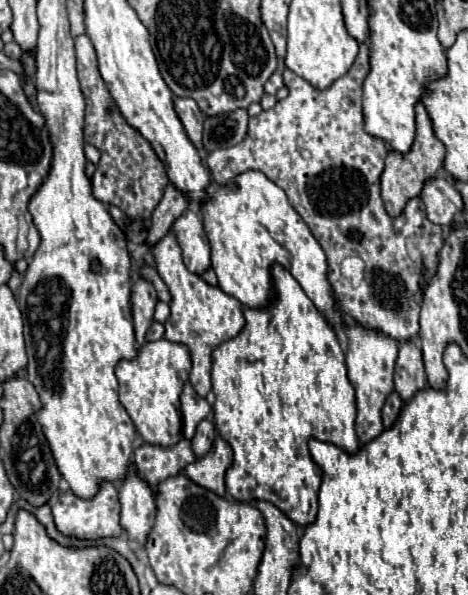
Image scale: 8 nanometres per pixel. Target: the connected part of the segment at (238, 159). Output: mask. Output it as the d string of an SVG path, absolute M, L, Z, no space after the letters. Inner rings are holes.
M363 42L359 44L359 54L357 54L357 60L355 64L351 66L349 74L345 74L343 78L339 78L337 82L333 82L333 86L329 86L329 90L313 90L313 86L309 86L303 78L299 78L297 74L293 74L291 70L285 70L283 72L283 80L285 80L285 86L289 88L289 96L281 102L277 102L271 110L267 112L261 112L259 116L253 116L249 118L249 130L247 130L247 136L243 142L239 142L237 146L229 146L229 148L217 148L213 150L211 154L205 156L205 164L211 168L211 174L213 174L213 180L215 184L219 186L229 186L233 184L233 178L237 178L239 174L243 172L249 172L249 170L259 170L263 172L271 182L275 182L279 188L283 188L283 192L287 194L289 198L289 204L293 206L293 210L303 218L303 222L309 226L309 230L313 232L313 236L317 238L317 242L323 246L323 250L327 252L327 258L329 258L329 282L335 290L335 296L339 300L339 304L343 306L345 314L349 314L351 318L355 318L363 328L367 330L377 330L379 334L385 334L397 342L409 342L409 340L415 340L419 336L419 312L421 312L421 304L423 304L423 288L427 284L427 280L431 278L431 274L435 274L435 270L439 268L439 252L443 248L443 230L441 226L433 224L427 220L427 214L425 214L425 204L415 198L411 202L407 202L403 214L399 218L389 218L385 208L383 208L383 200L381 200L381 194L379 194L379 176L385 168L385 158L389 154L387 146L379 140L379 138L373 138L365 132L365 124L363 124L363 104L361 104L361 96L363 96L363 80L367 78L369 74L369 56L371 56L371 50L369 50L369 44ZM349 254L361 254L363 260L365 260L365 274L363 274L363 280L359 286L351 286L351 282L347 278L343 278L341 274L341 260Z

